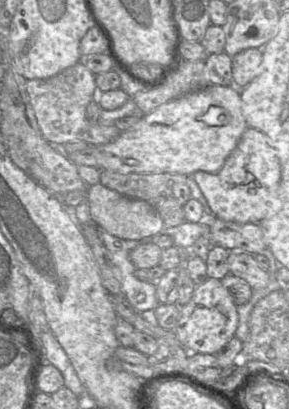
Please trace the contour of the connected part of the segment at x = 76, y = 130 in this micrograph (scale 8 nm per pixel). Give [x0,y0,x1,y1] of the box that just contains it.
[26,61,121,146]

